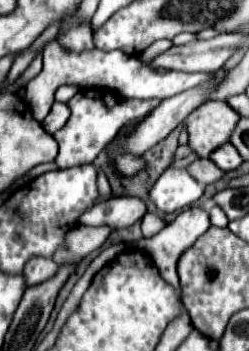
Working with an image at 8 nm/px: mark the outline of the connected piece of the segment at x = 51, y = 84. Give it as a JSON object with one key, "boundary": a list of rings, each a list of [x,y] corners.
{"boundary":[[[52,41],[44,47],[44,69],[26,85],[26,103],[30,105],[34,119],[44,121],[48,115],[52,103],[54,103],[54,91],[60,85],[78,85],[78,87],[102,87],[118,93],[120,97],[134,97],[134,99],[166,99],[174,97],[178,93],[184,93],[188,89],[194,89],[198,85],[204,85],[212,81],[210,73],[184,73],[184,71],[156,71],[146,69],[146,65],[140,63],[138,57],[126,55],[122,51],[68,51],[60,45],[60,41]]]}

